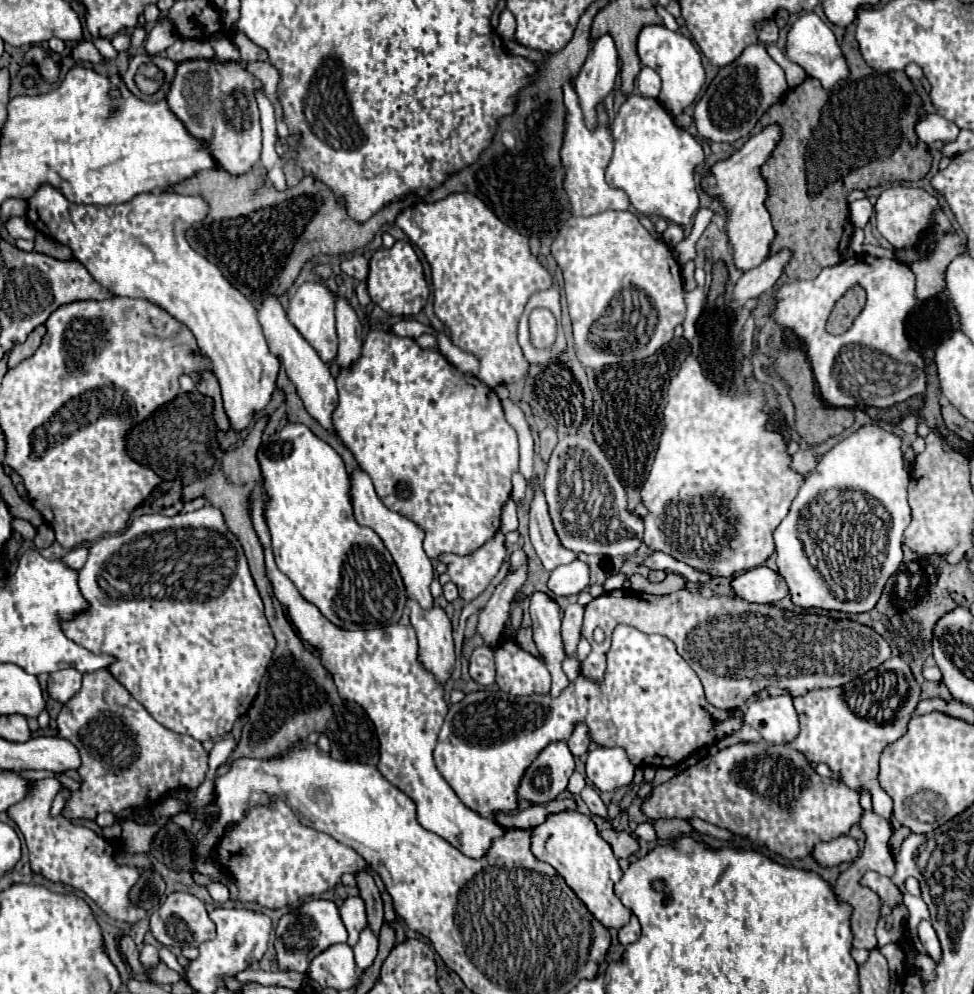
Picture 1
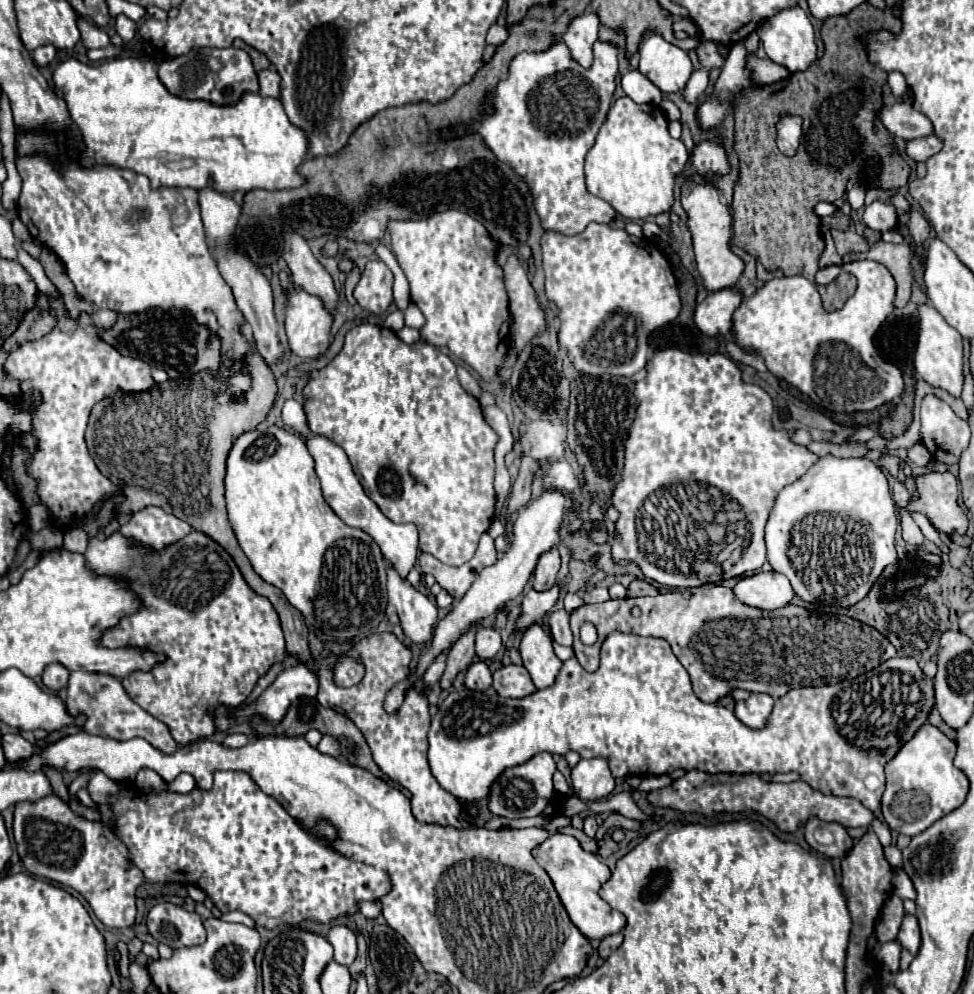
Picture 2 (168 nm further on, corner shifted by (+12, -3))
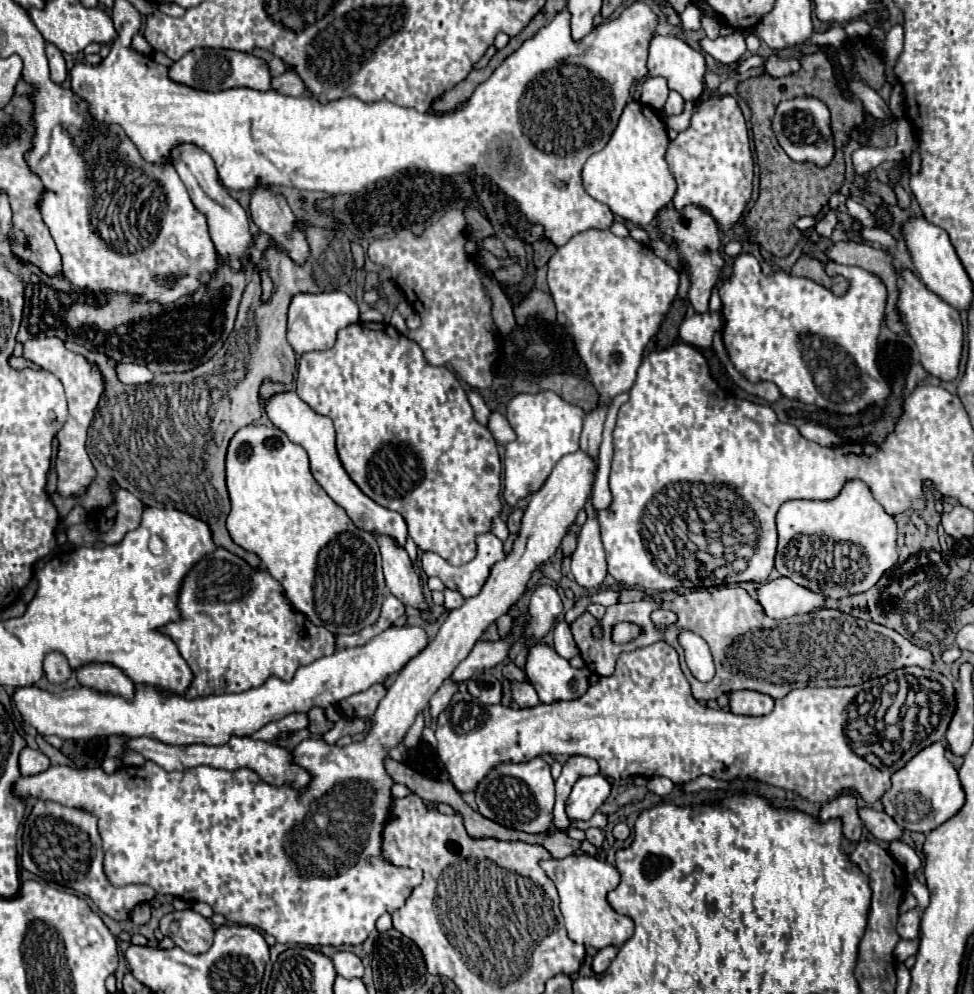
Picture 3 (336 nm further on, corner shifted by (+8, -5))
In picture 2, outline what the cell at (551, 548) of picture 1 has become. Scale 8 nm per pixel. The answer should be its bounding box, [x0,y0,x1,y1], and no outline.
[534,546,560,590]

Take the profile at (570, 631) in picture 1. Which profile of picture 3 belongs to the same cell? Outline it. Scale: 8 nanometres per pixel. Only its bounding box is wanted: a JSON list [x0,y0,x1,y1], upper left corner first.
[554,620,580,660]

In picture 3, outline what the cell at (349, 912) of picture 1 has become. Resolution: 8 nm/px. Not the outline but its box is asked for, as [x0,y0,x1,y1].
[332,952,364,978]

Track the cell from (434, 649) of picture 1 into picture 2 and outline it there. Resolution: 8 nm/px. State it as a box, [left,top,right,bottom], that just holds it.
[388,566,438,648]

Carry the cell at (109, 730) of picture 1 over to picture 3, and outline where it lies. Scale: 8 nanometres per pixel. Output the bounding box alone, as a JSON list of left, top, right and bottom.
[76,662,134,700]

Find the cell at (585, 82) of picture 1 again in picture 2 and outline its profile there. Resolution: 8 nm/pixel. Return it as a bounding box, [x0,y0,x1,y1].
[564,12,598,68]

